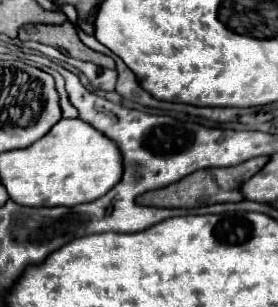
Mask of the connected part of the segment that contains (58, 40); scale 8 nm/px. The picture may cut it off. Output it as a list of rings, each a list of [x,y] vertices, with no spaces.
[[[65,21],[61,25],[43,25],[43,23],[31,23],[21,27],[19,31],[19,39],[21,41],[39,41],[45,45],[51,45],[59,51],[65,51],[65,55],[73,57],[73,59],[81,59],[81,61],[91,61],[99,67],[107,67],[107,69],[115,69],[115,61],[103,53],[97,53],[89,47],[85,47],[81,43],[81,39],[77,37],[75,27]]]

